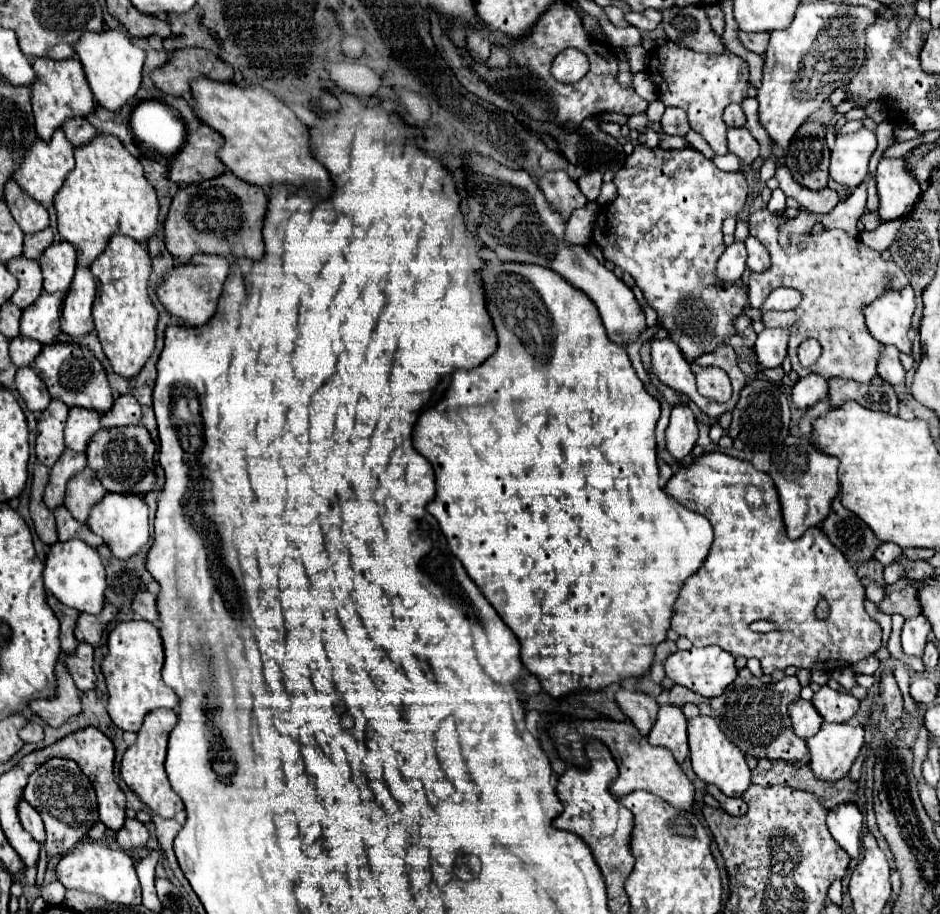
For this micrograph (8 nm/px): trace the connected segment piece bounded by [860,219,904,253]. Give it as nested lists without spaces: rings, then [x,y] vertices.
[[[896,219],[896,221],[890,221],[890,223],[882,223],[876,231],[862,231],[860,241],[882,253],[882,251],[888,249],[890,243],[894,243],[896,233],[898,233],[902,223],[904,223],[904,219]]]

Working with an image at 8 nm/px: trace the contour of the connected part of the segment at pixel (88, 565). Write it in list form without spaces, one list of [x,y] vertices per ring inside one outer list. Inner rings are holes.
[[[78,537],[64,543],[58,541],[50,547],[46,555],[46,567],[44,567],[44,585],[54,597],[58,597],[58,601],[78,609],[80,613],[98,615],[104,607],[106,573],[104,573],[102,559],[96,549],[92,549]]]

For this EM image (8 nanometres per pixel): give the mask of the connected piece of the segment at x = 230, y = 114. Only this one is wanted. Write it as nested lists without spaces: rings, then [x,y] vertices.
[[[194,79],[190,81],[190,93],[194,99],[192,109],[196,117],[224,137],[224,145],[220,147],[218,157],[238,179],[250,185],[260,185],[262,189],[268,189],[272,183],[314,185],[320,189],[320,195],[326,197],[326,193],[330,191],[330,177],[310,153],[310,137],[306,125],[270,91],[262,87],[238,87],[232,83],[218,83],[214,79]]]

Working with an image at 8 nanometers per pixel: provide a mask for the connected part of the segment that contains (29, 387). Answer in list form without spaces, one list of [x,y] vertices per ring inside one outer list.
[[[18,367],[16,371],[16,381],[14,381],[18,393],[22,395],[26,407],[34,413],[42,413],[50,399],[50,393],[46,391],[46,385],[42,383],[42,379],[34,373],[32,367]]]

